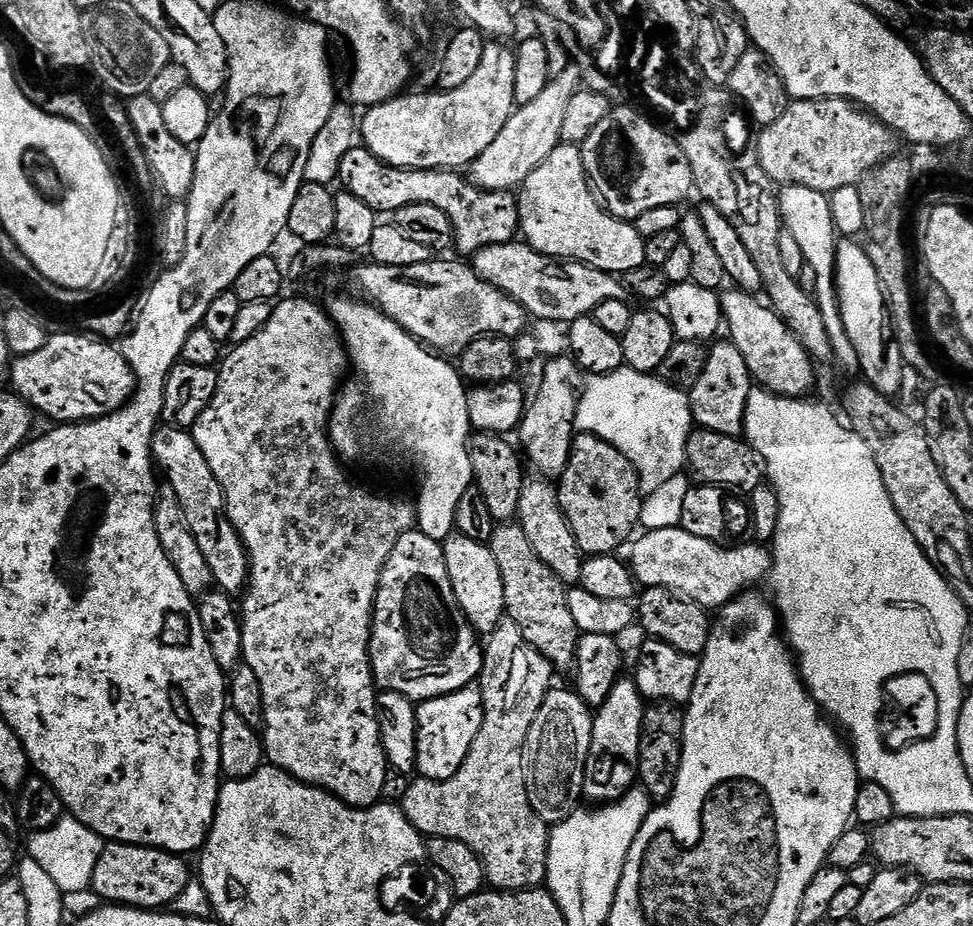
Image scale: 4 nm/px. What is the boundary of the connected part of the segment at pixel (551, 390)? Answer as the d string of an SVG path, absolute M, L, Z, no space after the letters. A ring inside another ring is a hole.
M571 355L556 356L544 368L541 374L540 389L536 397L531 397L530 403L524 409L524 420L519 426L519 447L526 457L527 463L537 468L537 473L548 478L559 477L568 469L568 460L572 457L572 441L577 431L576 411L580 405L578 388L572 384L583 385L586 380L585 373Z

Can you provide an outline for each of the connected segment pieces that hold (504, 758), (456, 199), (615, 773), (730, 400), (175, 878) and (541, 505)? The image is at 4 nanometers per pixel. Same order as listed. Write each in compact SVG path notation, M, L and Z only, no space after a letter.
M501 620L487 640L483 645L484 669L478 677L478 687L484 699L484 721L462 770L449 780L413 779L413 784L404 792L402 807L408 821L425 837L458 838L458 842L466 842L466 846L482 858L485 881L493 889L520 892L524 888L541 887L548 878L550 826L538 818L534 806L530 806L524 777L524 747L530 726L534 718L538 718L538 710L542 710L542 702L553 687L554 669L538 650L534 650L534 646L530 646L530 642L526 642L526 638L522 638L522 630L518 630L512 620Z
M354 146L342 158L338 184L343 191L349 192L370 206L377 214L391 214L397 212L399 208L410 206L411 204L429 204L438 206L438 210L443 210L450 218L450 222L456 228L455 251L460 251L459 255L464 258L471 258L478 250L486 246L498 246L499 244L511 244L517 239L520 232L520 206L517 197L511 191L506 192L485 192L483 188L476 187L471 179L464 180L459 171L441 170L438 172L418 172L415 168L391 168L389 164L384 164L370 149L363 146Z
M622 678L610 690L610 698L595 709L592 718L592 745L586 762L584 800L603 806L623 798L637 783L640 771L640 735L646 701L635 679Z
M731 342L715 344L713 343L708 348L706 366L698 382L694 382L694 386L688 392L688 404L692 407L692 418L700 428L714 430L718 434L727 436L743 437L746 406L750 394L754 391L754 381L746 366L746 358L742 358L736 344Z
M108 842L98 858L98 866L94 866L91 891L112 906L164 910L188 888L188 864L184 860L187 859L183 855L164 848Z
M548 478L536 479L540 480L525 479L524 489L520 495L519 526L526 530L526 538L530 538L530 546L534 546L538 558L542 558L542 562L546 562L550 570L554 570L556 577L565 586L579 585L586 557L581 552L574 538L574 530L562 510L557 485Z

